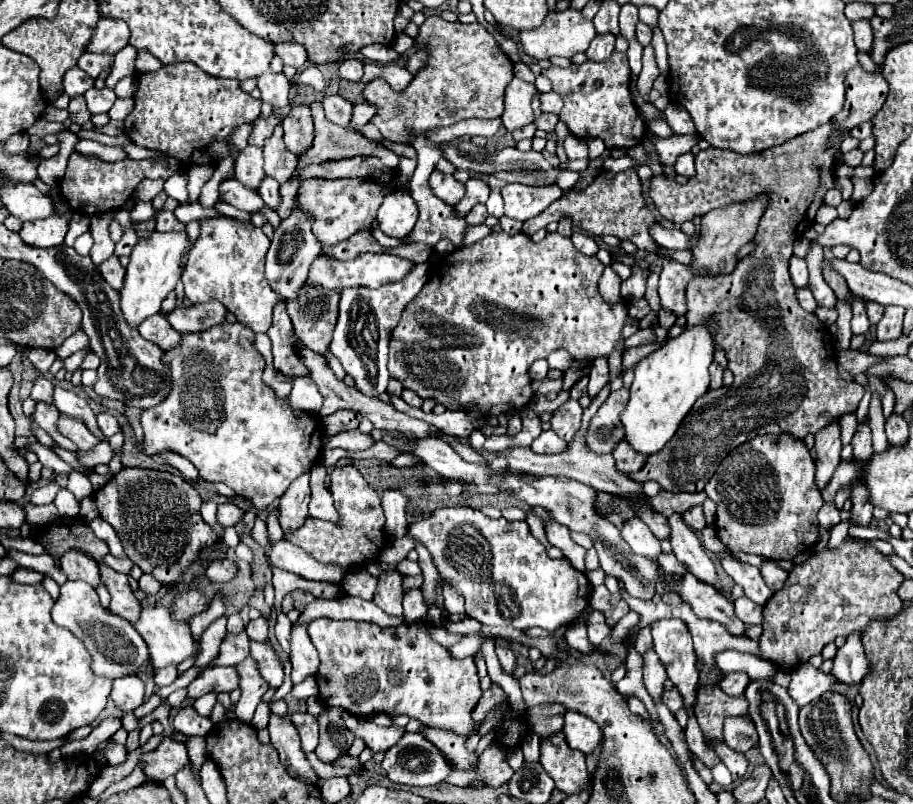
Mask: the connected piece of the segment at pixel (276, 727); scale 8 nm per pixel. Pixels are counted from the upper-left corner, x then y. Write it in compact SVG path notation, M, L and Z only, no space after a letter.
M270 714L268 732L270 732L270 742L280 752L280 760L286 766L286 770L290 770L292 776L296 776L304 782L316 784L318 776L314 774L312 766L304 758L304 752L300 748L300 736L298 736L298 730L294 728L290 716Z

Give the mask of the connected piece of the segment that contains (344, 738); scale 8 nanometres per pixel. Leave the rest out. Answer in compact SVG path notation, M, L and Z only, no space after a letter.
M324 708L318 716L320 744L316 748L316 756L322 762L334 762L338 756L342 756L342 752L352 746L354 734L348 730L342 716L342 708Z

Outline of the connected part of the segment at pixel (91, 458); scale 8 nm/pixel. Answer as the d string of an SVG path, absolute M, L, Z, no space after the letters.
M102 440L94 450L90 452L78 452L78 460L84 464L84 466L90 466L94 468L96 464L108 464L110 458L112 458L112 448L108 444L108 440Z

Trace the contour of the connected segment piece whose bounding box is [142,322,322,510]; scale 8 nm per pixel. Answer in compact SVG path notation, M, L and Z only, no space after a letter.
M220 324L218 328L208 328L206 332L192 332L192 334L184 334L182 338L182 344L174 350L174 352L166 352L166 362L170 364L172 368L172 376L174 376L174 388L170 392L170 396L154 406L154 408L148 408L142 412L142 428L144 428L144 452L146 454L158 454L158 452L176 452L184 458L188 458L200 472L200 476L206 480L206 482L224 482L228 484L236 494L242 494L242 496L248 496L258 510L262 508L268 508L276 498L282 496L282 492L286 492L286 488L292 484L294 478L298 478L302 472L310 470L314 466L314 462L320 458L320 452L322 452L322 442L320 442L320 434L322 434L322 422L316 414L310 414L310 412L302 412L302 410L292 410L286 400L280 400L274 396L274 390L270 386L266 386L262 382L262 370L264 370L264 358L258 354L258 350L254 348L252 344L252 338L254 338L254 332L250 328L246 328L244 324Z

